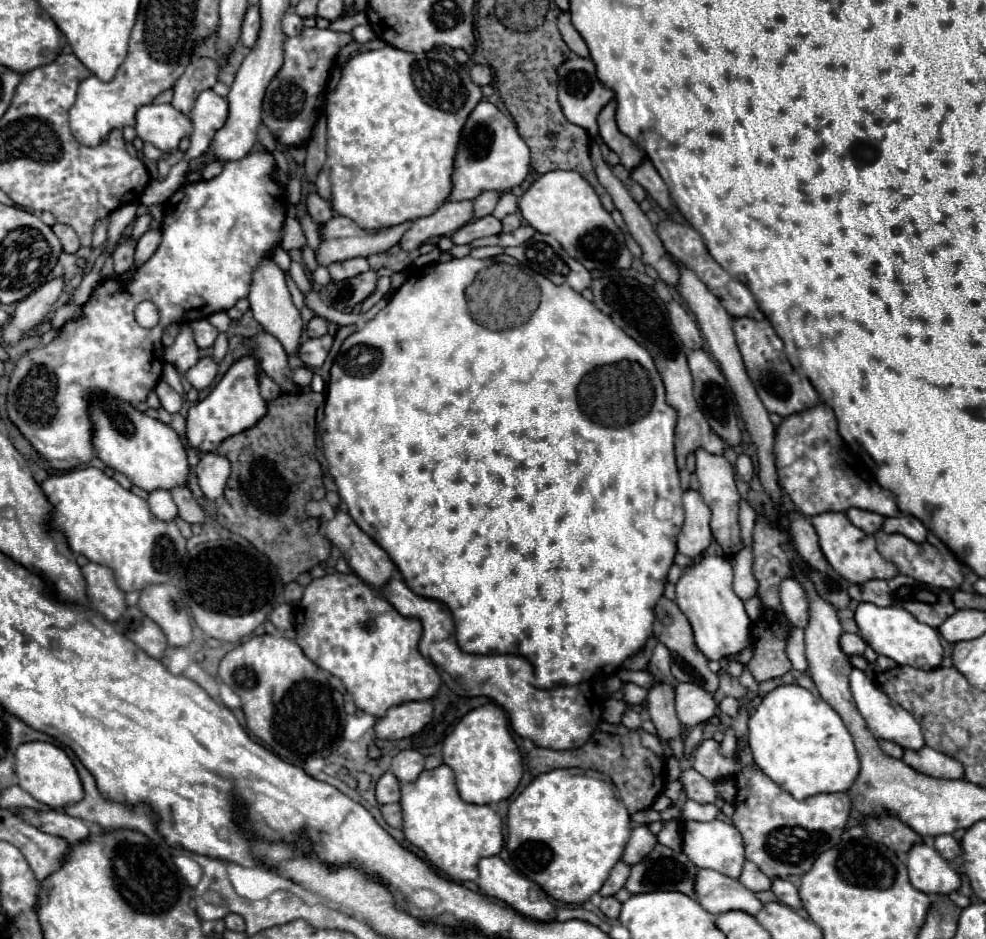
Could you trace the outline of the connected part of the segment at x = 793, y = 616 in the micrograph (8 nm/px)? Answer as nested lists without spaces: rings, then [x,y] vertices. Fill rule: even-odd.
[[[785,579],[781,583],[781,605],[785,617],[793,627],[805,629],[809,623],[809,599],[797,579]]]

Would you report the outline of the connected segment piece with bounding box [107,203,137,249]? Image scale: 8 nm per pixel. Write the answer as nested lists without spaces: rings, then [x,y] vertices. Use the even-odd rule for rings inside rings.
[[[131,203],[131,205],[123,205],[121,209],[115,209],[113,213],[109,213],[109,217],[107,217],[107,245],[111,249],[123,237],[127,225],[135,221],[135,211],[137,211],[137,205]]]

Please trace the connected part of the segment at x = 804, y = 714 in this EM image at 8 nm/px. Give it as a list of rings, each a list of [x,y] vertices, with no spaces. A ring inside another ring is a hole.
[[[779,685],[761,699],[759,707],[749,717],[747,739],[757,767],[777,785],[781,785],[781,789],[789,791],[797,799],[805,799],[817,793],[849,791],[849,787],[857,779],[859,759],[855,753],[853,739],[841,717],[837,717],[837,713],[821,697],[815,697],[799,685]]]

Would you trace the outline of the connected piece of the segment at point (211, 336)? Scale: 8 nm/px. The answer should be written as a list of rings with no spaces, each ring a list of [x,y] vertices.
[[[197,319],[197,321],[191,321],[189,323],[191,331],[193,331],[193,339],[197,343],[197,347],[205,349],[205,347],[211,347],[217,339],[217,329],[207,321],[207,319]]]

